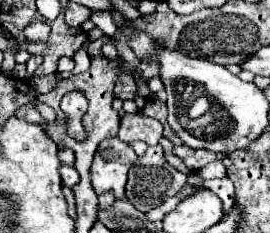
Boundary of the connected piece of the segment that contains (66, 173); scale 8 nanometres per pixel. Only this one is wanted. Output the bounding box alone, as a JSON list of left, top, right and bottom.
[61,164,79,186]

